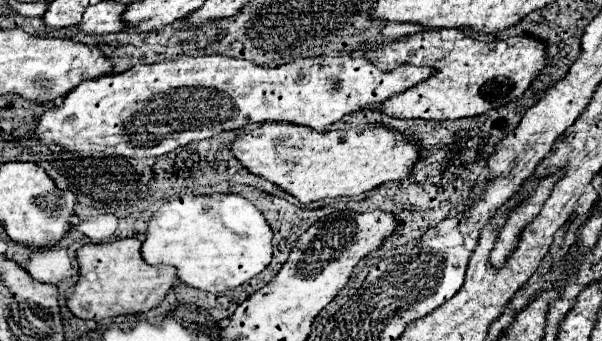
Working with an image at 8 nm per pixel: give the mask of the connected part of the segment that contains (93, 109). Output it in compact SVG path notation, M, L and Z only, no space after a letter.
M184 56L180 60L166 60L158 64L138 64L122 74L108 74L96 80L86 80L76 86L60 108L48 110L36 124L36 134L48 144L60 144L80 156L90 154L118 154L126 158L146 158L168 154L190 142L212 138L218 132L238 130L254 122L286 122L308 126L312 130L326 130L350 112L370 108L400 94L414 84L426 80L430 68L398 66L392 72L380 72L364 56L314 56L298 58L278 68L262 68L248 60L228 56Z

